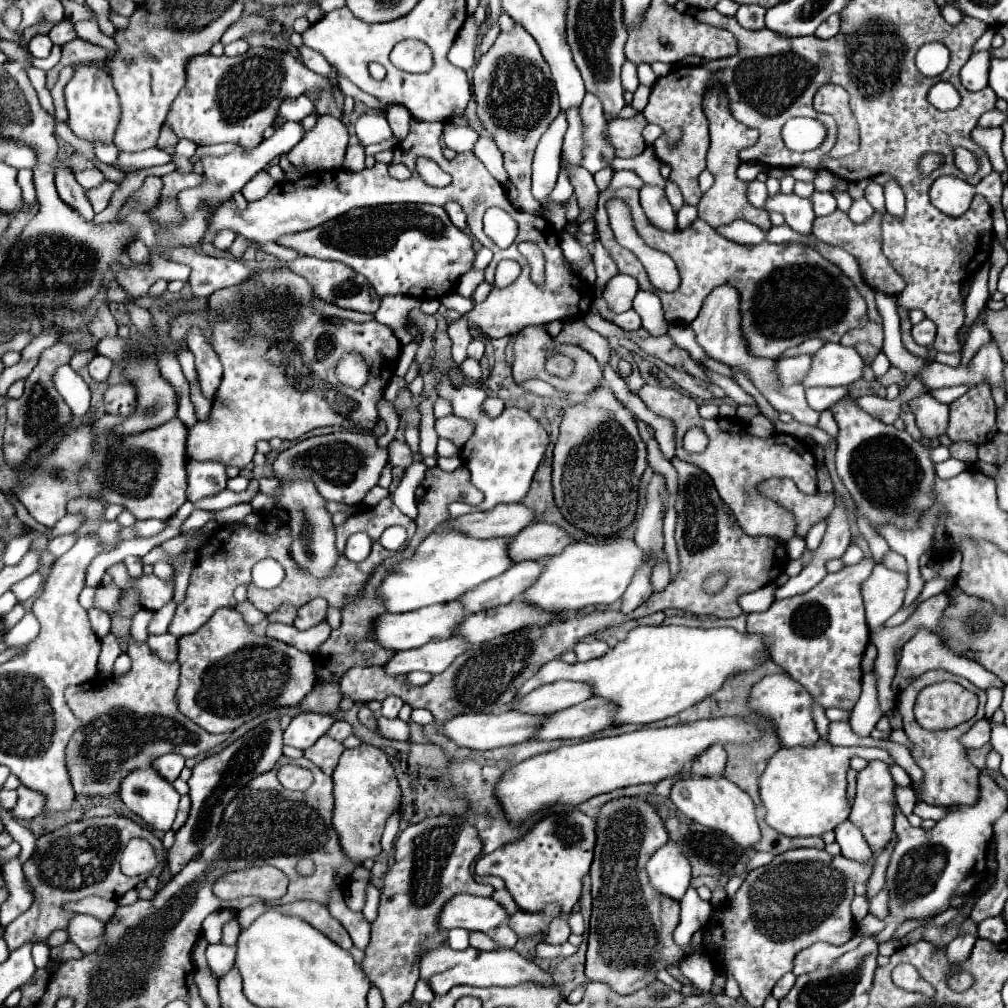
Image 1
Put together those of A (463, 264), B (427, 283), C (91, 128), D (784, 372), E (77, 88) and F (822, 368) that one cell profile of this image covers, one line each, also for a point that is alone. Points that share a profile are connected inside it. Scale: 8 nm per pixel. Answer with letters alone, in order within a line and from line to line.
A B
C E
D
F

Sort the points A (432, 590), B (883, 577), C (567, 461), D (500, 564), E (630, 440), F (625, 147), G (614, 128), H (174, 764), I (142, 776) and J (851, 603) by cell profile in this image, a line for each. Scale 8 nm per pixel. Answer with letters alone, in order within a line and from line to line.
A D
B
C E
F G
H
I
J

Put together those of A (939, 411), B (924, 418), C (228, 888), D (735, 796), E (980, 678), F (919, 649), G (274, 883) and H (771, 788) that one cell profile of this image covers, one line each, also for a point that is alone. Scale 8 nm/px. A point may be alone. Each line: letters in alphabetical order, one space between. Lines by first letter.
A B
C G
D
E F
H

